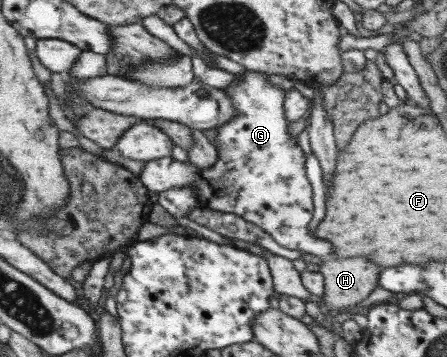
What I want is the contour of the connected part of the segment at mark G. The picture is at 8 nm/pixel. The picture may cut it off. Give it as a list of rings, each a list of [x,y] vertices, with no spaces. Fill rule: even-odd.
[[[248,70],[239,75],[234,85],[224,88],[234,106],[235,114],[222,127],[216,128],[216,150],[219,155],[217,162],[209,168],[197,168],[190,161],[181,162],[172,157],[146,161],[143,171],[139,174],[140,181],[145,188],[156,193],[170,188],[190,186],[195,189],[199,204],[205,208],[236,214],[262,228],[277,244],[289,250],[308,252],[323,259],[331,258],[332,244],[323,238],[309,235],[307,226],[313,216],[313,192],[305,174],[305,154],[297,144],[298,137],[289,133],[290,122],[285,116],[284,107],[286,90],[267,81],[265,73]]]

